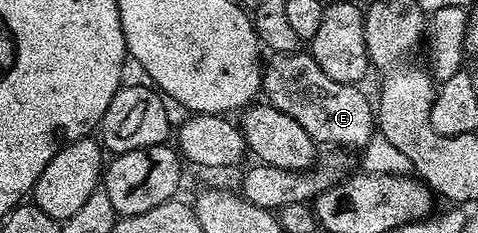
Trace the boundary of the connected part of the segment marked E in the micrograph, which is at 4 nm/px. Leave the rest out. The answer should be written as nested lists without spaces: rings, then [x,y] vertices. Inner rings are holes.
[[[305,49],[288,51],[285,55],[270,54],[261,73],[261,91],[264,98],[275,109],[287,113],[287,117],[295,117],[295,121],[299,121],[299,125],[303,125],[303,129],[307,129],[309,136],[318,145],[330,143],[333,147],[364,149],[373,142],[375,107],[372,102],[369,104],[368,97],[360,91],[361,89],[356,83],[334,81],[331,77],[327,77],[327,73],[323,73],[323,69],[319,69],[315,57]]]

